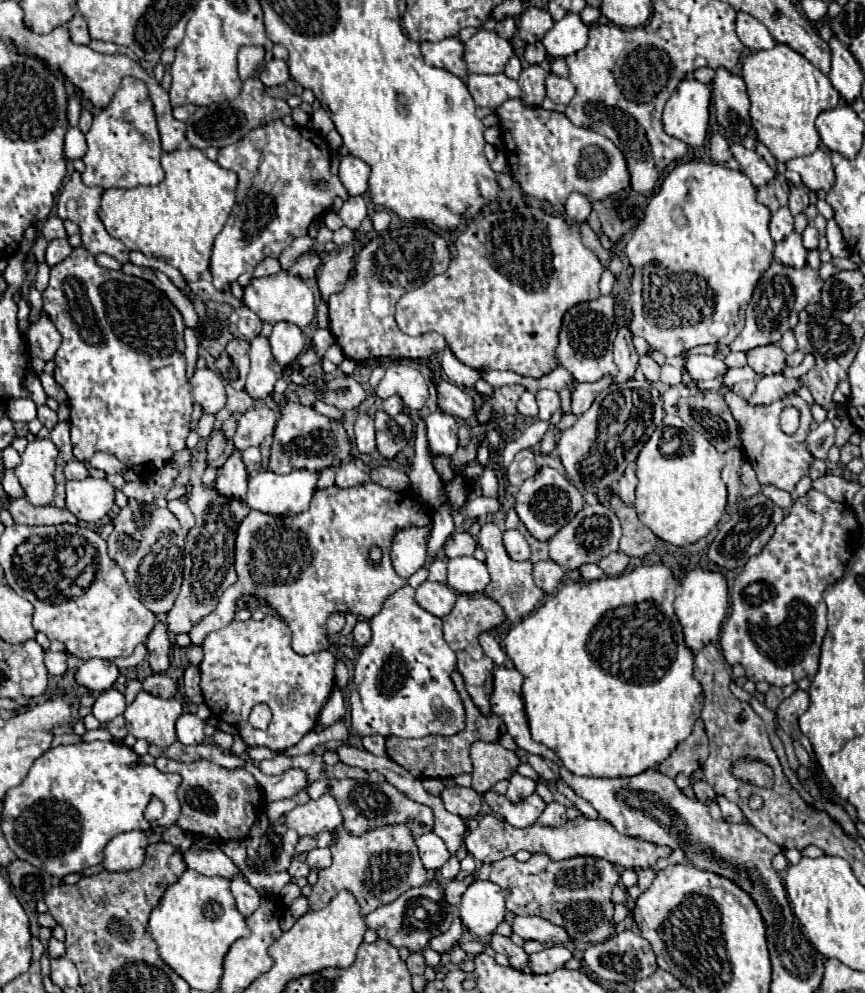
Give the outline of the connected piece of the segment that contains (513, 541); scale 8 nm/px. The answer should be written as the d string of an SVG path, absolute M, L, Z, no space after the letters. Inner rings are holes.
M518 529L504 531L504 547L514 561L528 561L530 559L530 547Z

